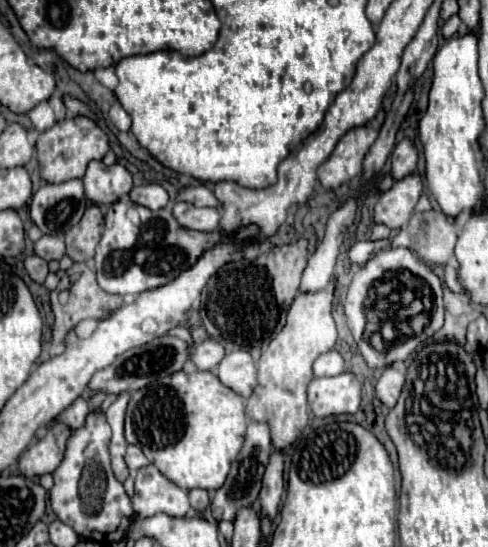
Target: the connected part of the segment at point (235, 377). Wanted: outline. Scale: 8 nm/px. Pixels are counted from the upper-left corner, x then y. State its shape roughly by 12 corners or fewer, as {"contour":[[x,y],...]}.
{"contour":[[246,350],[218,364],[218,378],[248,398],[256,386],[256,362]]}

